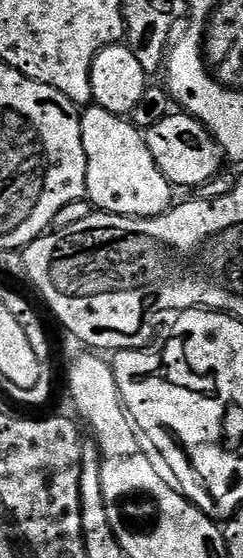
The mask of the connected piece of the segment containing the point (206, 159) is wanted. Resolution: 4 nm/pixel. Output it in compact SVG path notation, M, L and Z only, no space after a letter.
M173 112L166 116L166 120L158 120L158 124L146 132L146 137L154 164L158 164L162 176L166 176L173 187L199 188L225 169L224 149L216 143L215 136L187 112Z

